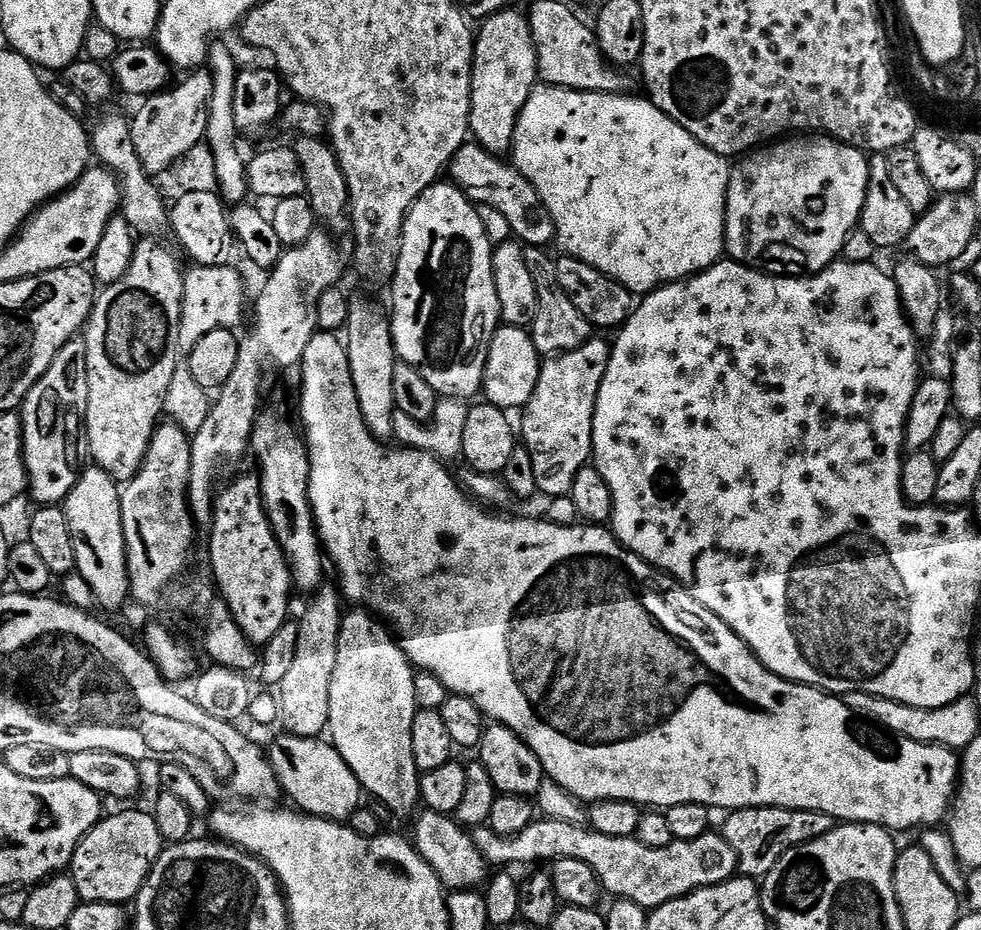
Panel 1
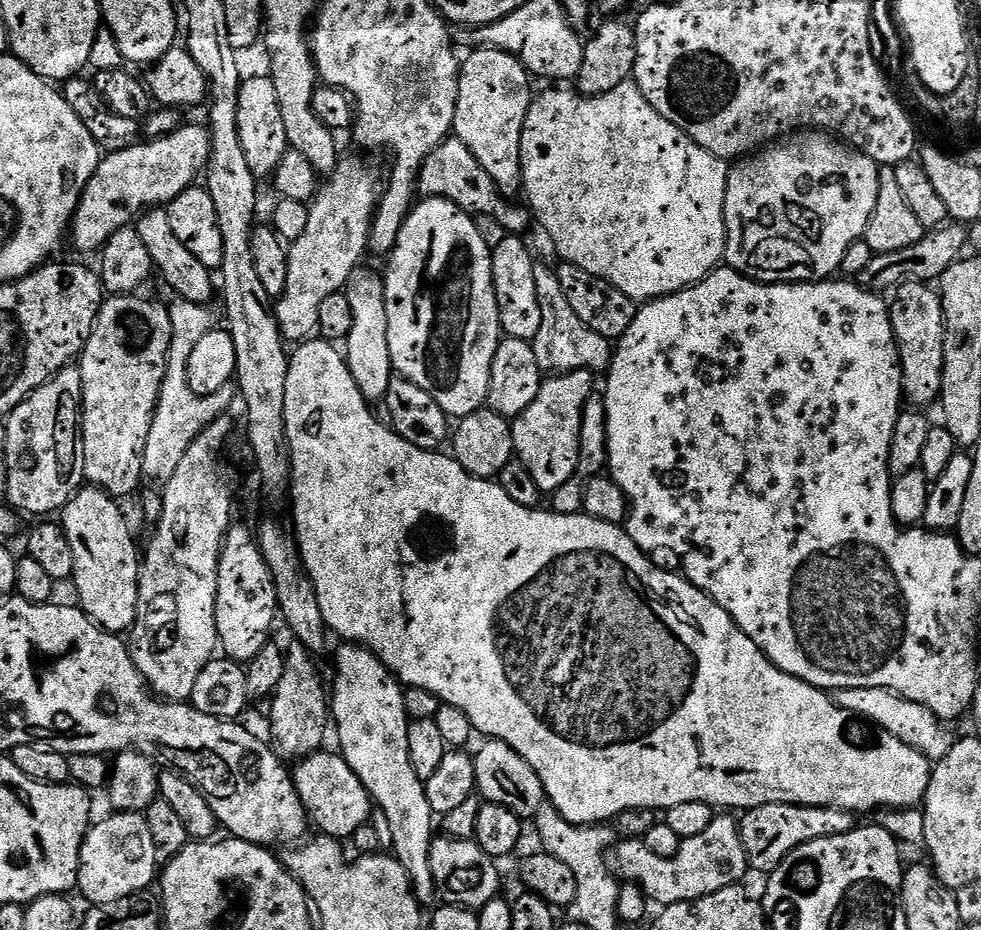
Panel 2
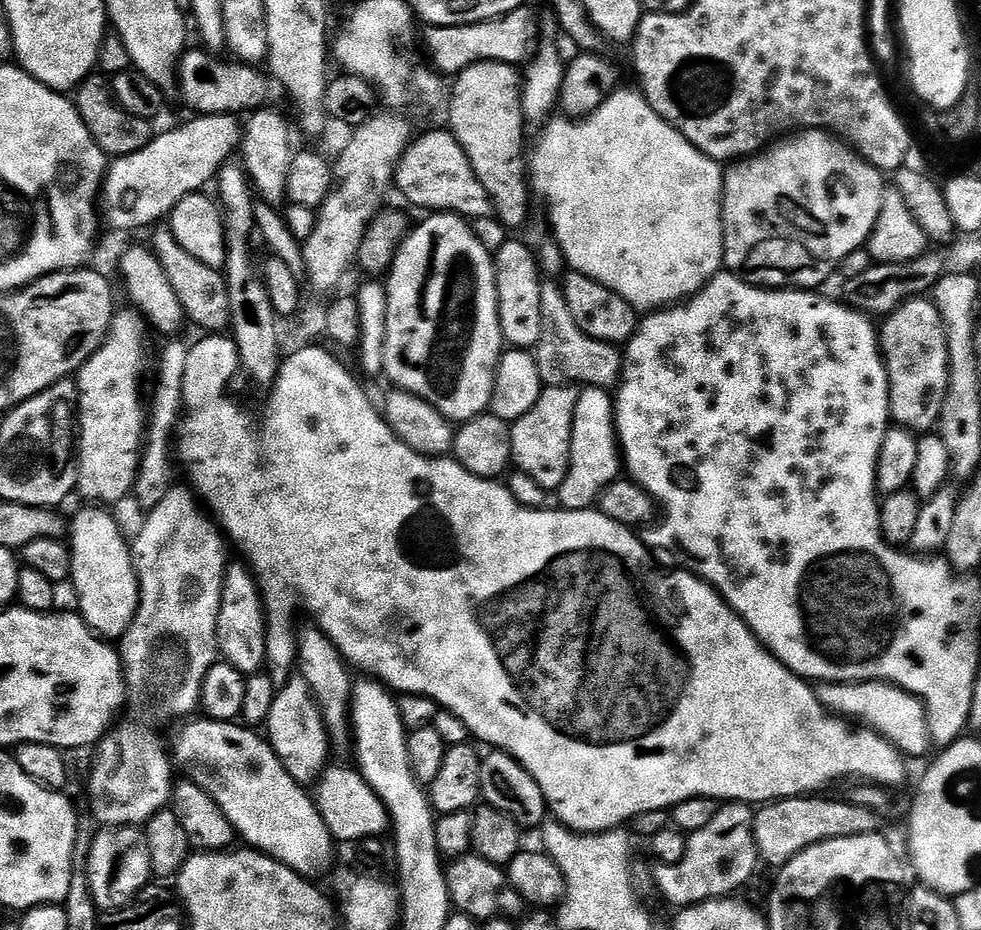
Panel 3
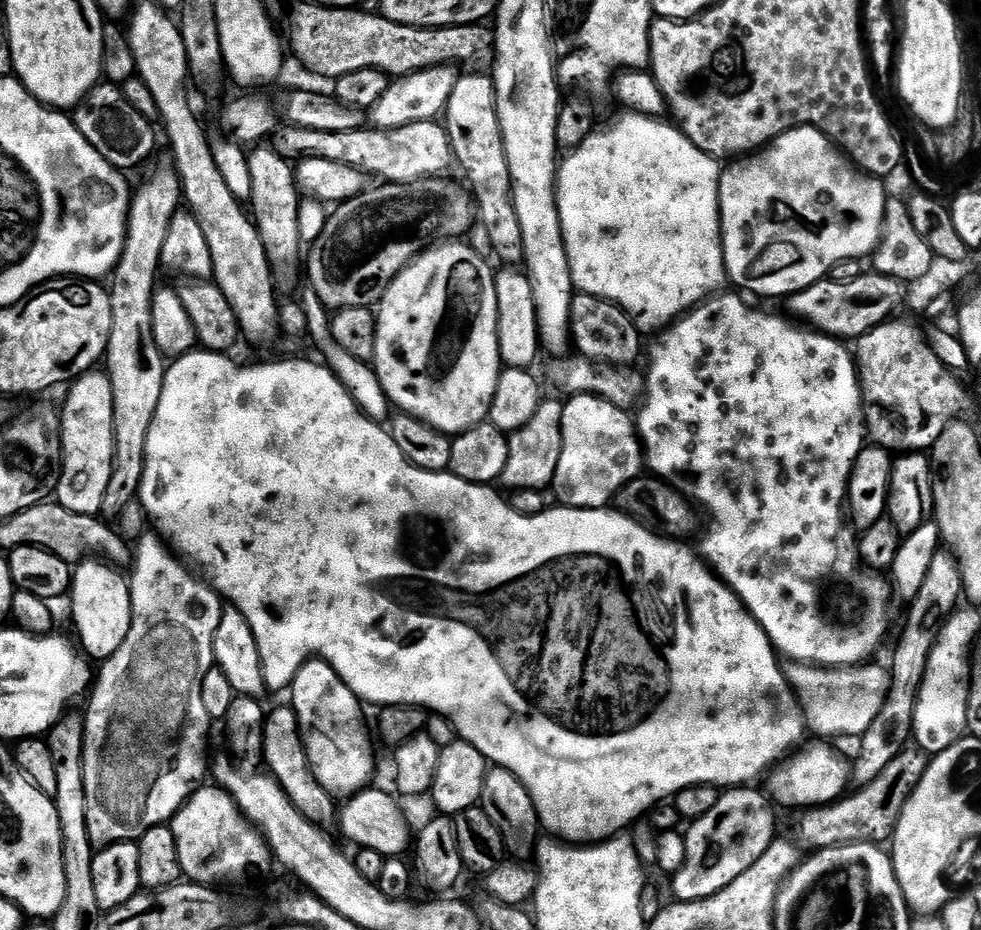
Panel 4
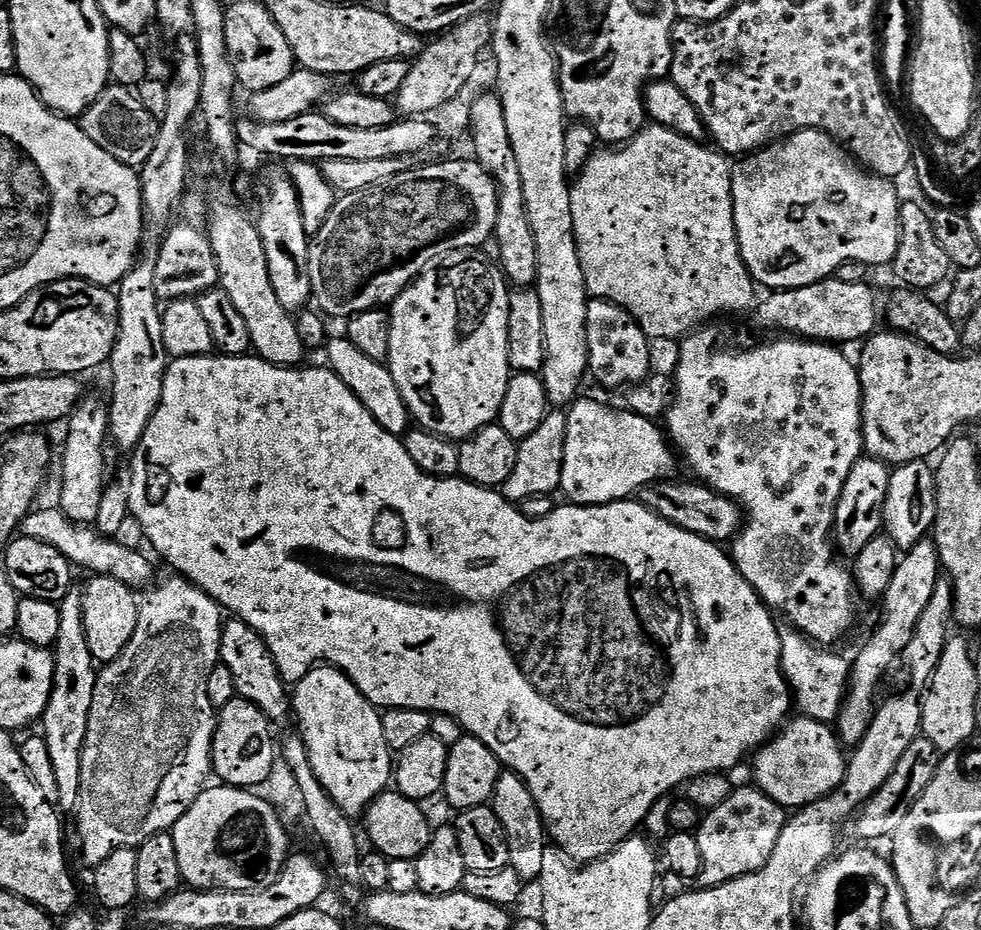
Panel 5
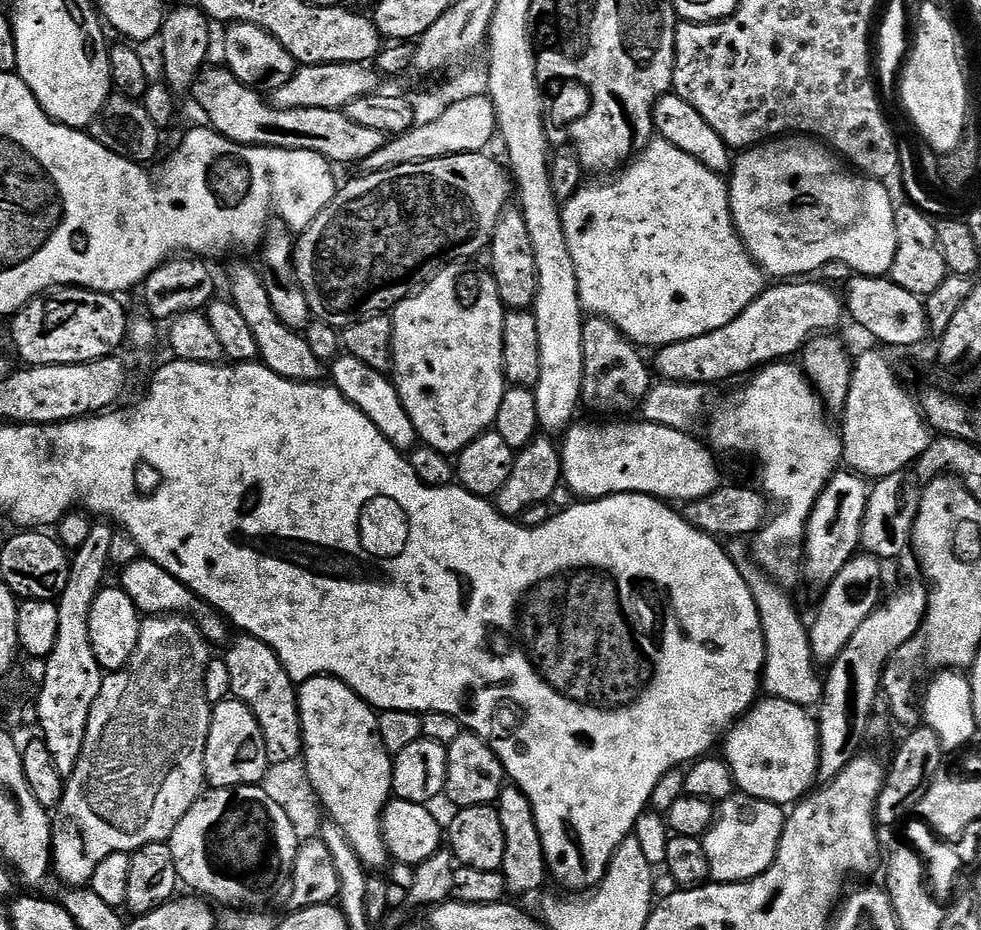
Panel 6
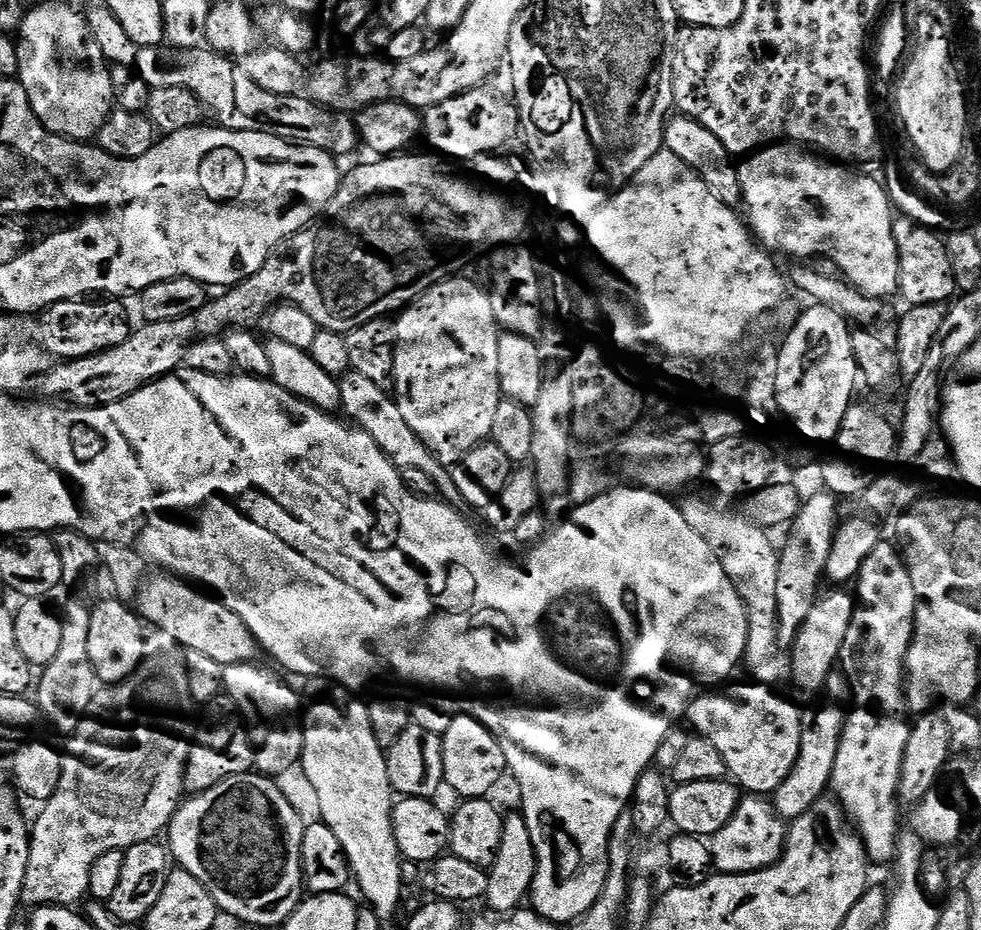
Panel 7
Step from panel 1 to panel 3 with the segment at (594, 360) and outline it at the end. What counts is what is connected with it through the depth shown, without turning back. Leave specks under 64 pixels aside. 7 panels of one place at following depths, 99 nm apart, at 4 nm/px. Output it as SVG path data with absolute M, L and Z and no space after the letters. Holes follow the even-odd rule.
M548 386L541 392L538 402L534 402L534 406L526 414L522 414L522 418L518 418L511 425L512 429L512 464L517 469L526 474L530 474L530 478L534 478L534 482L538 482L538 486L542 486L546 490L555 490L562 486L562 478L566 476L568 462L570 460L570 442L572 441L572 422L574 420L574 410L578 404L581 389L576 386Z

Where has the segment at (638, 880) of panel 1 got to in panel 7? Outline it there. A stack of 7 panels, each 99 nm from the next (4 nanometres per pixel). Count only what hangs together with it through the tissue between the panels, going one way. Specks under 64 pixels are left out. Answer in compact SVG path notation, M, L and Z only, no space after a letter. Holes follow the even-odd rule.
M748 794L741 799L734 818L714 837L711 837L712 863L720 874L738 876L741 872L761 872L771 867L784 853L784 842L788 839L785 821L776 814L767 799Z

